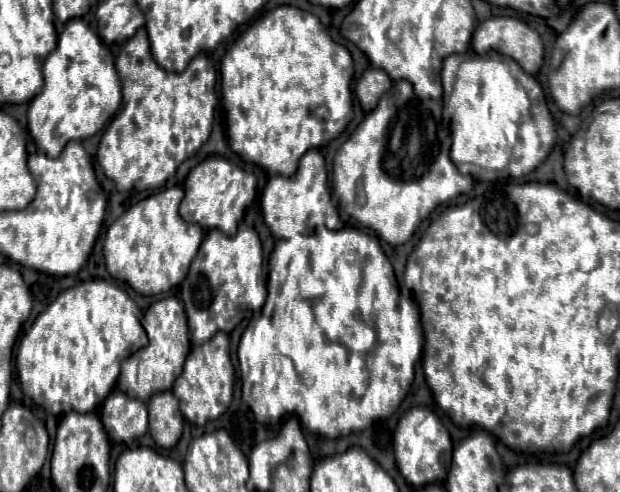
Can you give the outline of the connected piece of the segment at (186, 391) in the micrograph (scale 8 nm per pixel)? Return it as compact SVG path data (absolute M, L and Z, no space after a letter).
M217 332L211 340L191 350L181 376L173 384L173 394L179 400L183 416L197 426L219 418L229 408L233 396L233 364L229 358L229 336L225 332Z

